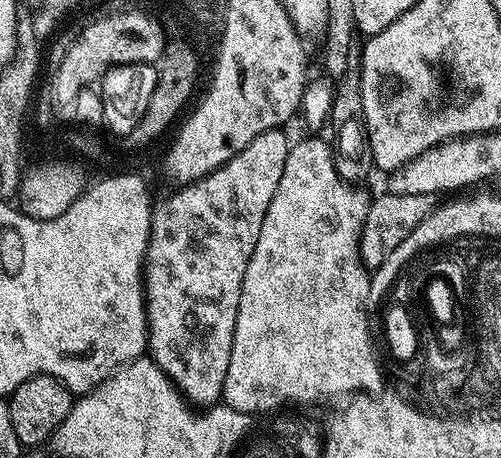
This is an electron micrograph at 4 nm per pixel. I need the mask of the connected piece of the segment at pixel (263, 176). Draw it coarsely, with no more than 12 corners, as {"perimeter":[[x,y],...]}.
{"perimeter":[[271,128],[154,205],[150,359],[220,403],[245,266],[291,149]]}

